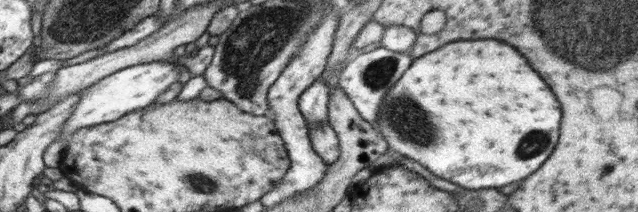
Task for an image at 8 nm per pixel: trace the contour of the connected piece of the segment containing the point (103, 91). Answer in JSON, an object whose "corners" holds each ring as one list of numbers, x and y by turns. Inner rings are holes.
{"corners":[[166,61,146,62,144,64,134,64,128,68,121,68,116,72,109,74,96,84,88,86,82,93,78,104,75,105,75,112,72,112,71,119,67,121,63,128,60,139,73,138,74,134,82,128,89,128,96,124,113,122,127,115,128,112,138,111,144,106,150,105,150,102,166,90,168,84,174,82,176,74,186,68,174,66]]}

